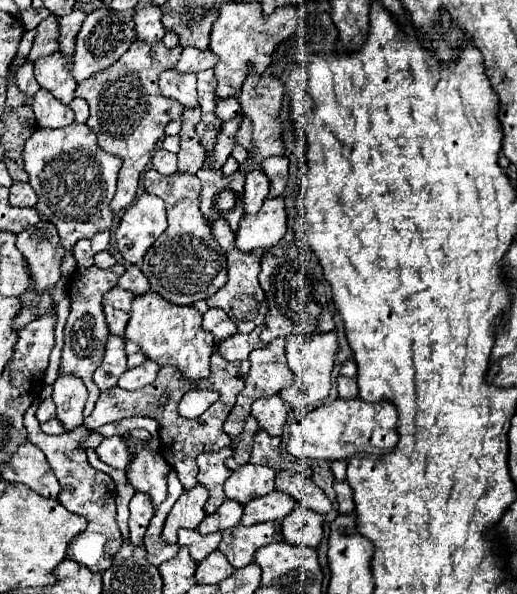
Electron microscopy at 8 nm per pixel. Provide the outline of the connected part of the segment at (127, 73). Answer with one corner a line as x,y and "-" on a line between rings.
135,40
133,46
113,66
101,70
89,80
83,80
75,90
75,96
87,100
91,108
87,126
95,132
97,146
123,160
117,178
117,192
111,200
111,212
115,214
135,200
139,176
151,160
151,150
155,150
155,144
165,136
167,122
179,120
183,116
183,106
175,100
163,98
157,86
159,74
175,66
181,50
181,46
169,50
163,46
163,42
145,44

